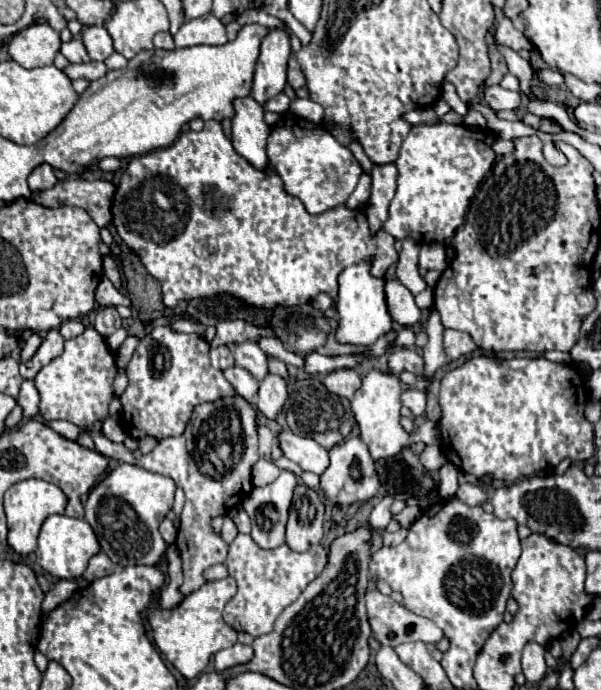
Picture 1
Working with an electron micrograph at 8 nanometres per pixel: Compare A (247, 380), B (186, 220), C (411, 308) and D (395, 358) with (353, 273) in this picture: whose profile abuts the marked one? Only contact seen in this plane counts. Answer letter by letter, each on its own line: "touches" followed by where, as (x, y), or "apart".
A: apart
B: touches (354, 264)
C: touches (386, 304)
D: apart

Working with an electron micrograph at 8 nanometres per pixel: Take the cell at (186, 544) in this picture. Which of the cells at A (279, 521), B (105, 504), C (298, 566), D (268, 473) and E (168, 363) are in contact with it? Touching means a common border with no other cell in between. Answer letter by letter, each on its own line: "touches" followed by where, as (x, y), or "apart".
A: touches (245, 495)
B: touches (157, 472)
C: touches (227, 553)
D: touches (251, 471)
E: touches (208, 402)

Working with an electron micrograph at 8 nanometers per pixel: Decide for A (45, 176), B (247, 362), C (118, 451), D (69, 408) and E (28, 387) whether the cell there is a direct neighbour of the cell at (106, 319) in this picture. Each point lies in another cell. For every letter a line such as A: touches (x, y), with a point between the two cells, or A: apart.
A: apart
B: apart
C: apart
D: touches (98, 332)
E: apart

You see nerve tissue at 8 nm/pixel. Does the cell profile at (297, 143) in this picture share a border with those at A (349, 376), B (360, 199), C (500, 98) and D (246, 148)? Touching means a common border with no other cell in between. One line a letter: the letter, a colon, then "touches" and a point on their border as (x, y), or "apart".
A: apart
B: touches (354, 188)
C: apart
D: touches (266, 147)

